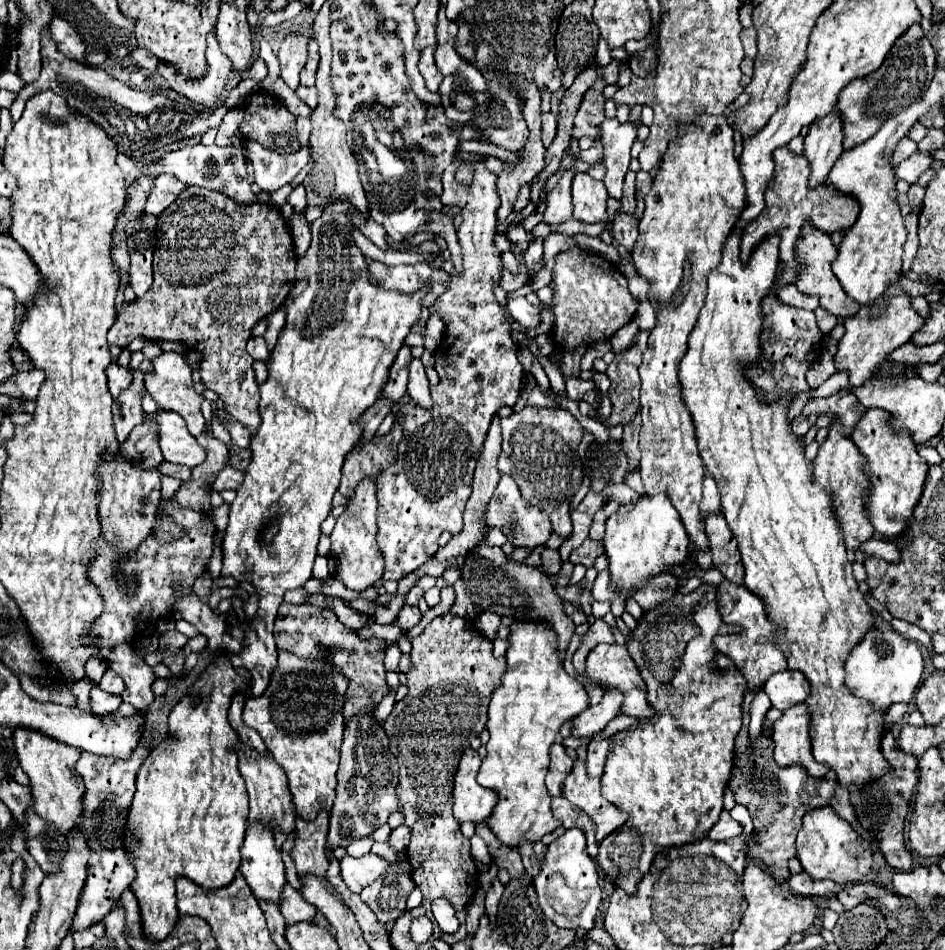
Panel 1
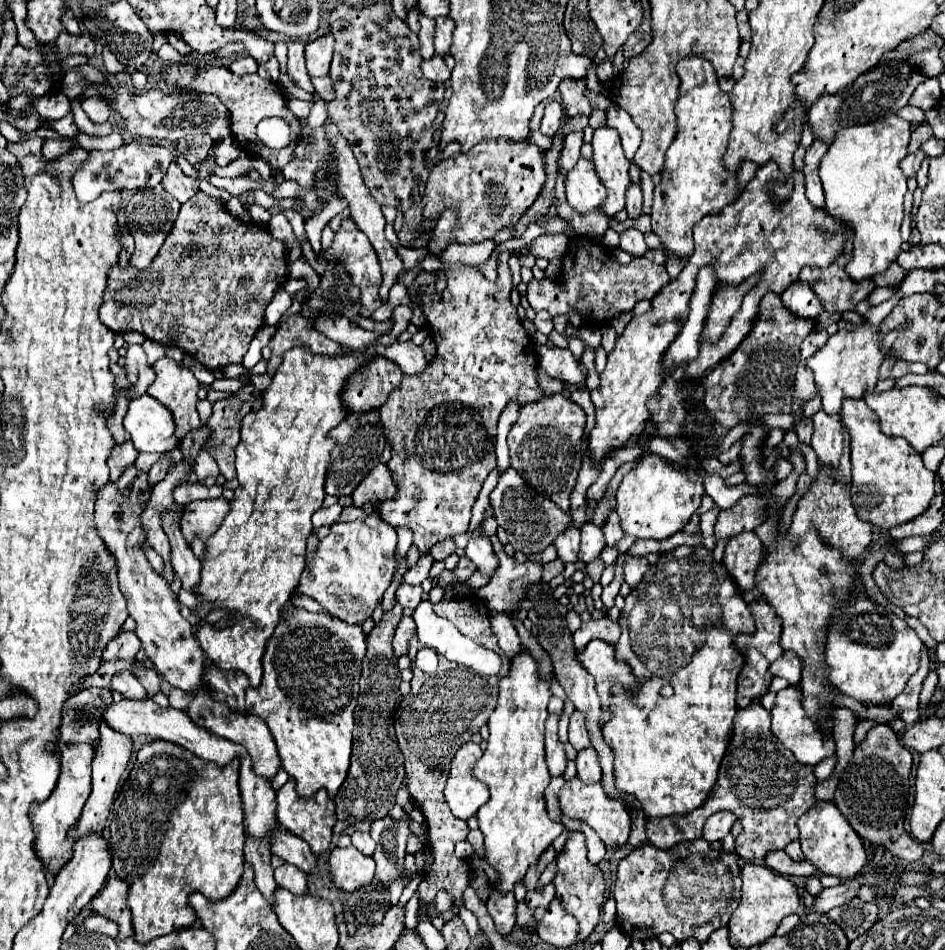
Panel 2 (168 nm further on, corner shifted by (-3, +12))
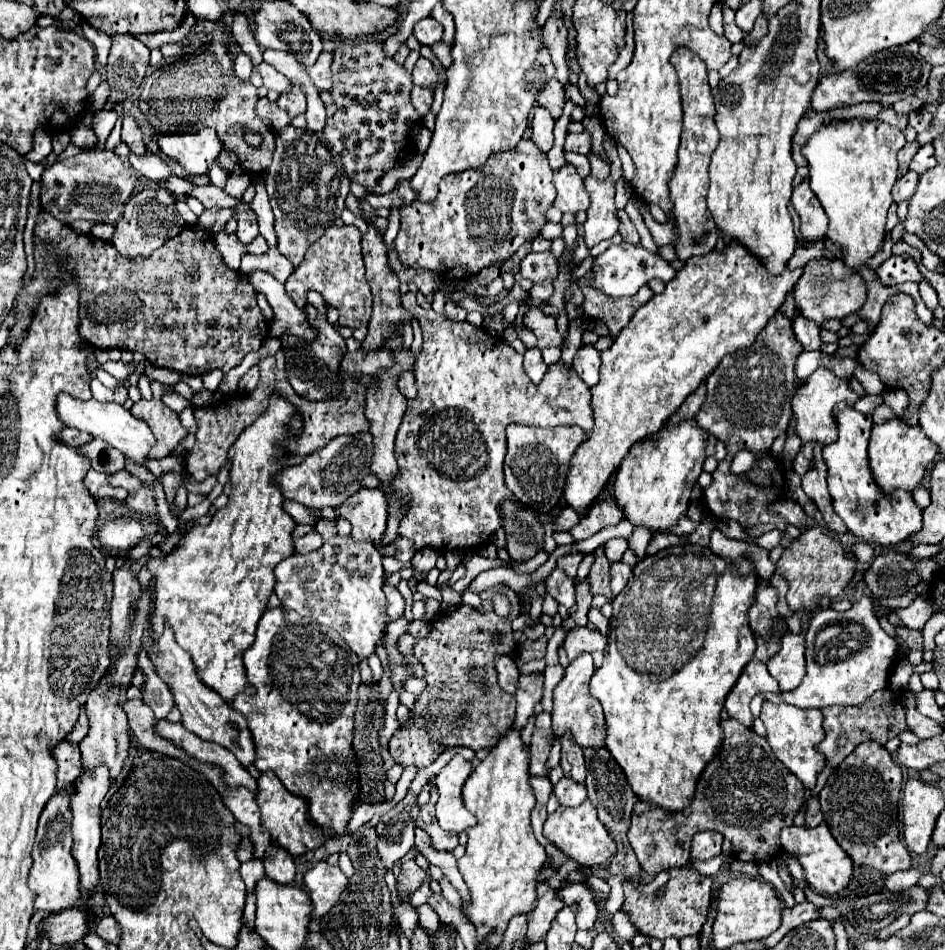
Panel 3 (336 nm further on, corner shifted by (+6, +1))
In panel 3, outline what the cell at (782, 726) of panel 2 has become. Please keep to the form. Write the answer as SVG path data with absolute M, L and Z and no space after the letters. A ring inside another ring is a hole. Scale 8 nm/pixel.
M770 700L762 702L762 712L760 718L768 730L766 740L772 746L772 752L782 764L798 776L798 780L806 786L812 788L818 778L818 770L822 770L822 764L826 764L822 754L818 754L818 742L824 738L824 728L822 728L822 712L820 710L798 710L796 706L790 704L772 704Z

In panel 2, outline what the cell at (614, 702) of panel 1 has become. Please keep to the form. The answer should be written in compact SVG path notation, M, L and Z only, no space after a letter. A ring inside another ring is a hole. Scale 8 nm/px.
M575 711L571 715L571 723L569 723L569 743L577 751L583 751L583 749L591 747L589 735L587 735L587 729L585 729L585 715L579 713L579 711Z

